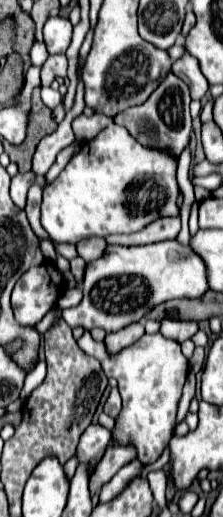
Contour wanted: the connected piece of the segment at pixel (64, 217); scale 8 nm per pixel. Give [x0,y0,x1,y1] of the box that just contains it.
[42,124,180,244]

